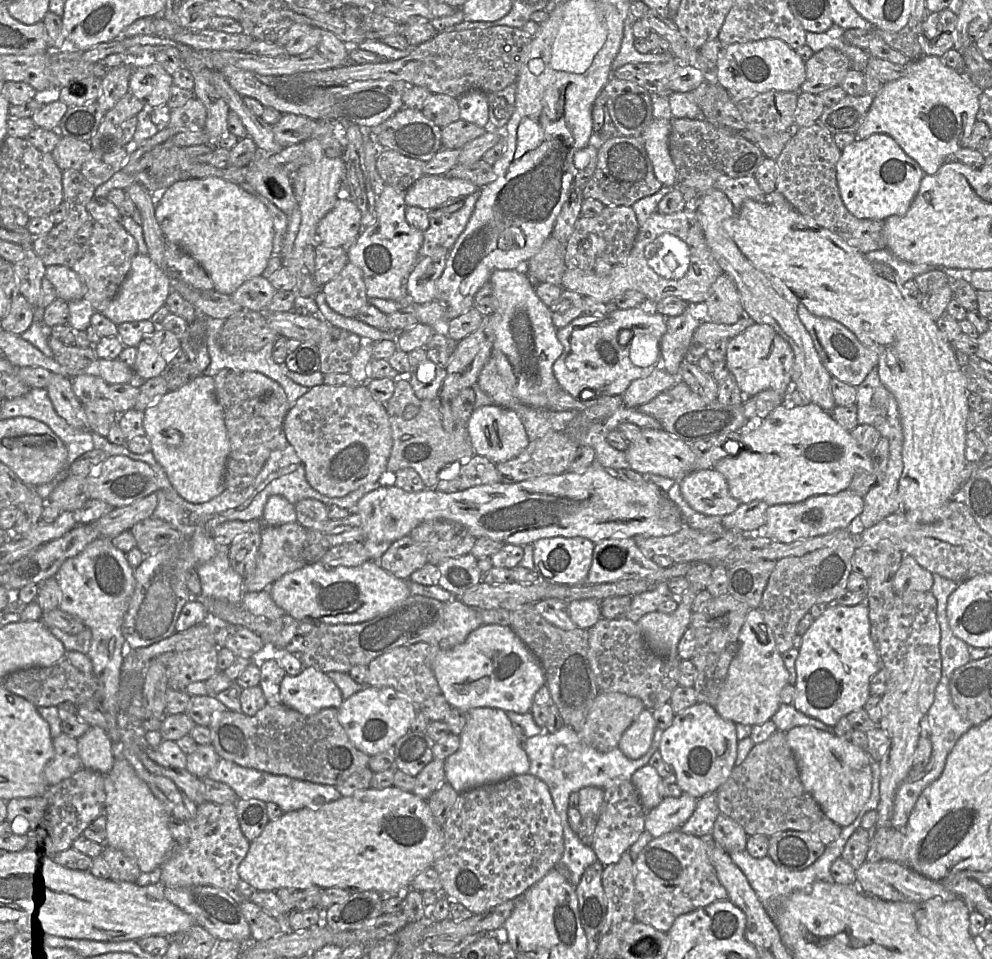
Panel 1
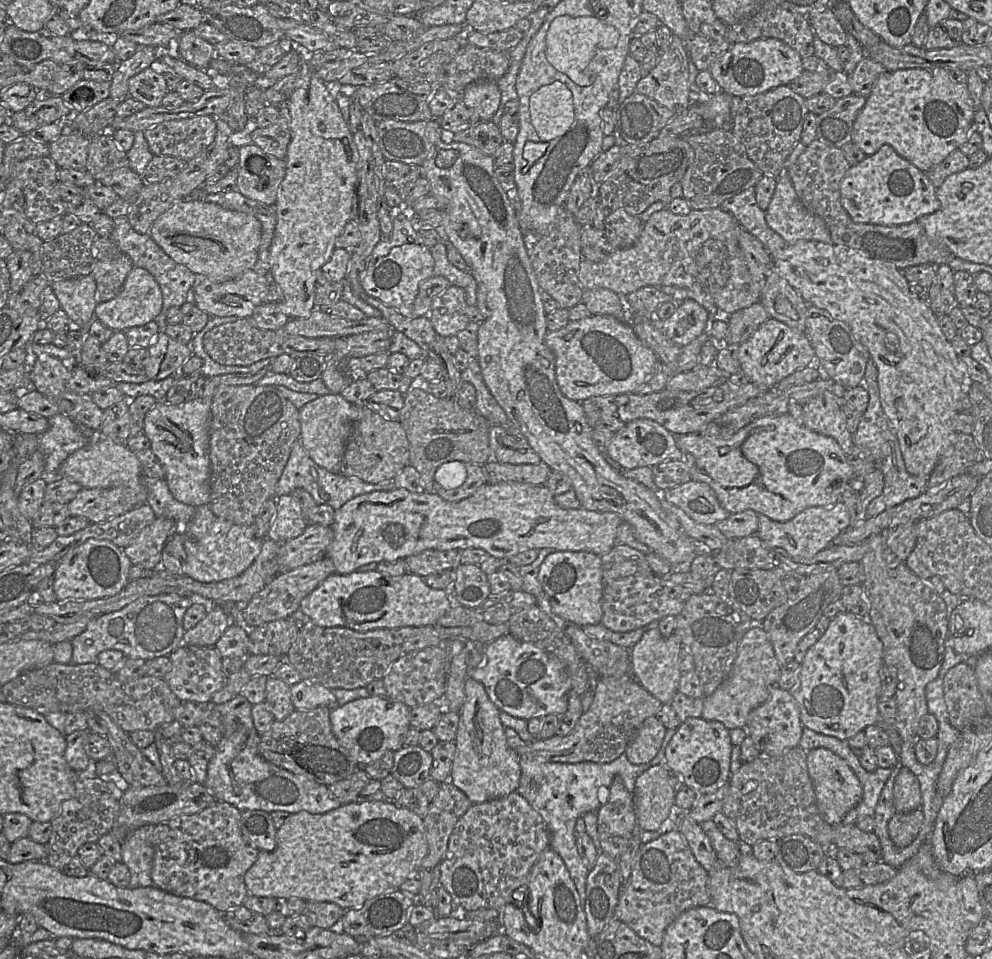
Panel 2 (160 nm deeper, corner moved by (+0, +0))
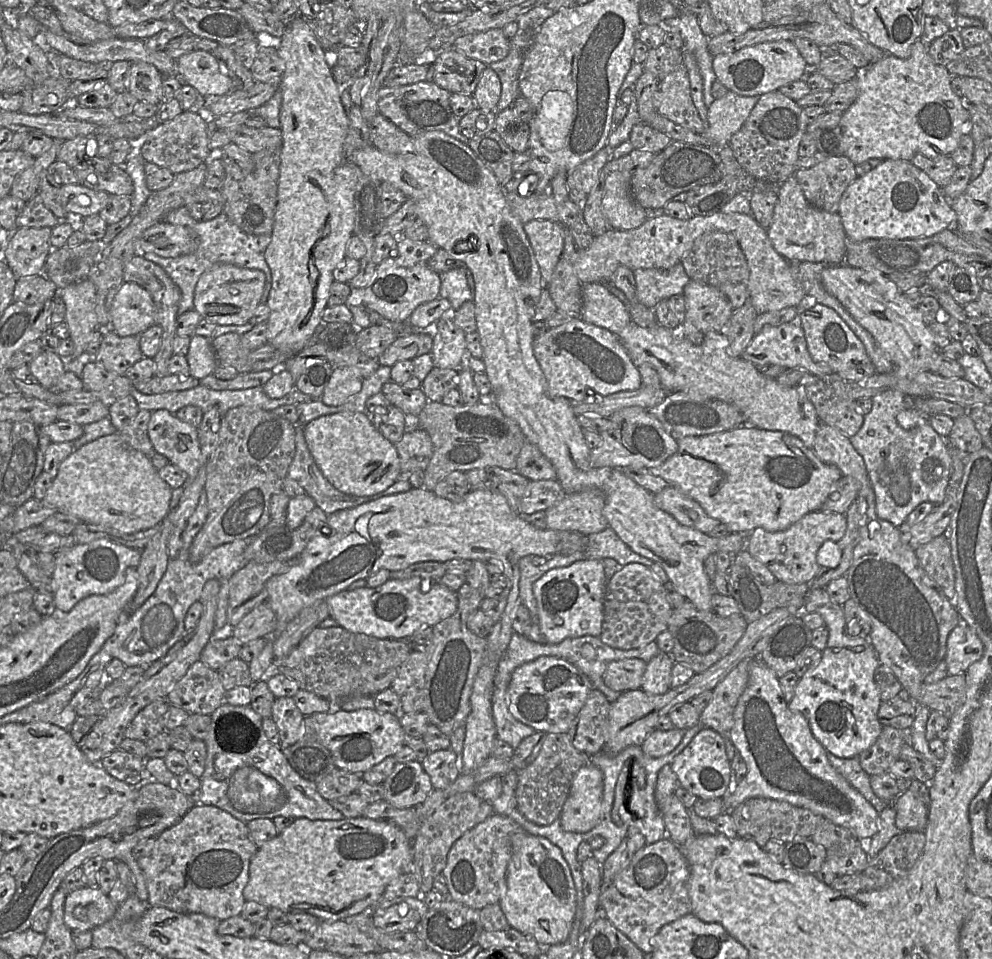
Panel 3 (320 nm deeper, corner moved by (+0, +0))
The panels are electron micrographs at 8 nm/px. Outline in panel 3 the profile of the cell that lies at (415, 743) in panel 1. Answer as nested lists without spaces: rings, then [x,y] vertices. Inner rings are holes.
[[[418,760],[396,763],[391,775],[382,785],[385,800],[397,808],[422,804],[434,789],[429,775]]]

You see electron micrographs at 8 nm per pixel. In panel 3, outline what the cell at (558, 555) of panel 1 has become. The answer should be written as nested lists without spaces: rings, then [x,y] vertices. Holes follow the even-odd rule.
[[[585,559],[550,569],[533,584],[539,626],[546,643],[559,644],[566,638],[601,635],[607,581],[601,560]]]

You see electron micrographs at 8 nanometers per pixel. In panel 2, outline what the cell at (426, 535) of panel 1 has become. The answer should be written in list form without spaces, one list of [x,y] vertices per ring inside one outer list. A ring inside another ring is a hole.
[[[427,549],[408,556],[405,558],[408,573],[425,577],[439,571],[455,570],[460,565],[460,552],[459,549]]]

